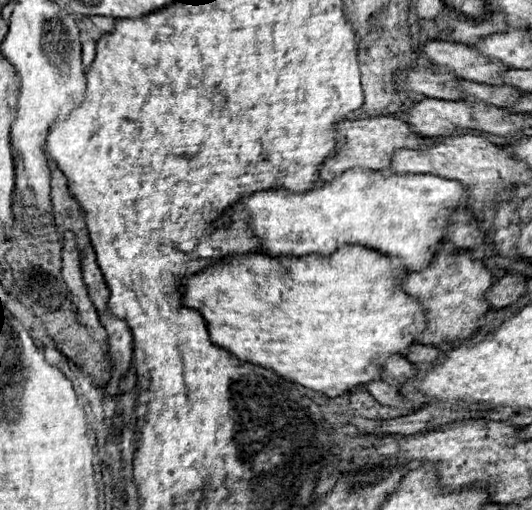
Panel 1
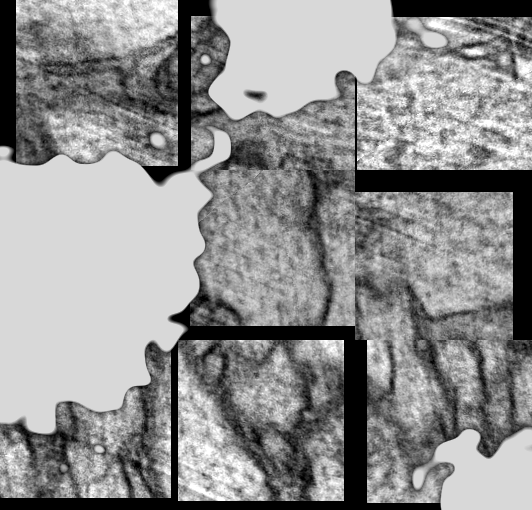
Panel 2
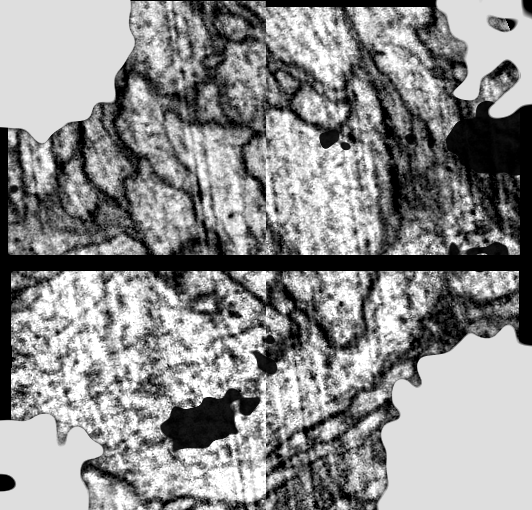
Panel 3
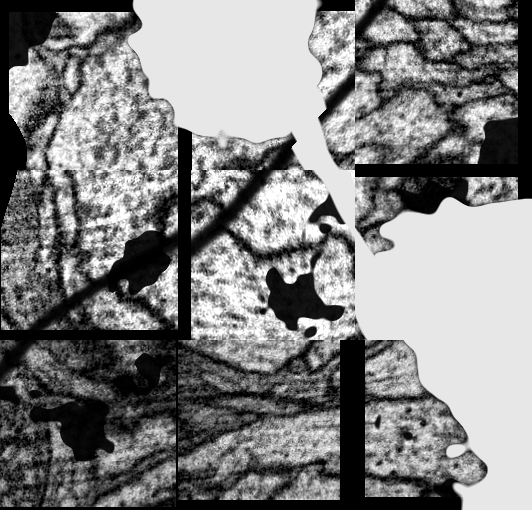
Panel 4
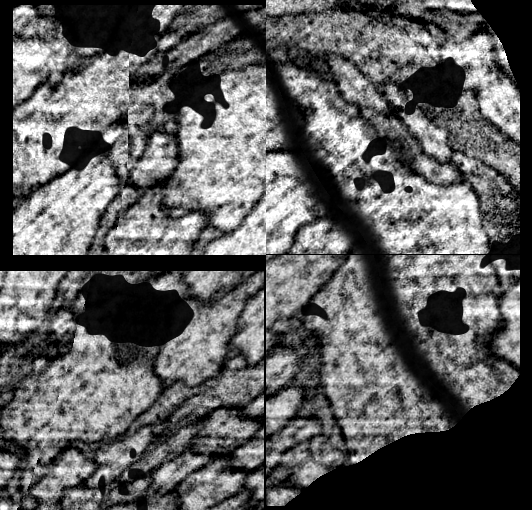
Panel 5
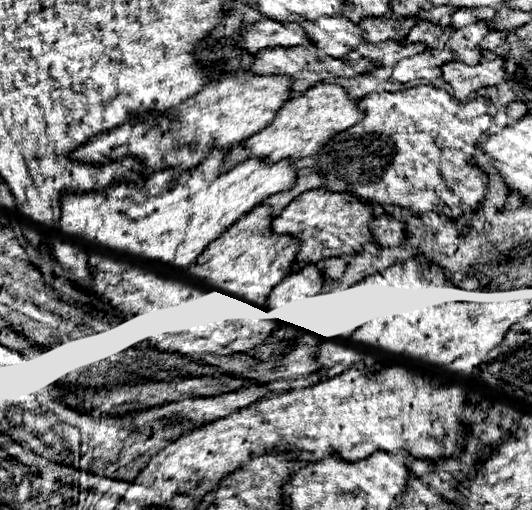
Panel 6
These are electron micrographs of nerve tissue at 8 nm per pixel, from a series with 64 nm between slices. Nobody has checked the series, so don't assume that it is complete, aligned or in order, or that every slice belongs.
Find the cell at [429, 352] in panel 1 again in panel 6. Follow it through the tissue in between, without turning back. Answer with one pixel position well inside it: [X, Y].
[330, 269]

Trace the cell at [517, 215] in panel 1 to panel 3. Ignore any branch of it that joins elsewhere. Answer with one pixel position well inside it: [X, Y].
[142, 8]

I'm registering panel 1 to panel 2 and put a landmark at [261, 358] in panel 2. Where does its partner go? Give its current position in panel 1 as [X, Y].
[412, 305]

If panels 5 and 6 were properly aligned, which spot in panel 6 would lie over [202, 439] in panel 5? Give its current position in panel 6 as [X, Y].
[365, 40]

